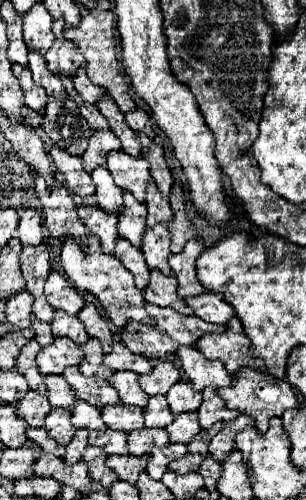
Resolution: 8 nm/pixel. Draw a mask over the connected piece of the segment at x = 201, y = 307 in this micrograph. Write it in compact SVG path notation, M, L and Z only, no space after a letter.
M212 292L192 296L186 300L186 304L196 312L196 316L200 316L202 320L208 320L210 324L228 324L230 318L236 316L232 306L226 304L222 296L212 294Z

